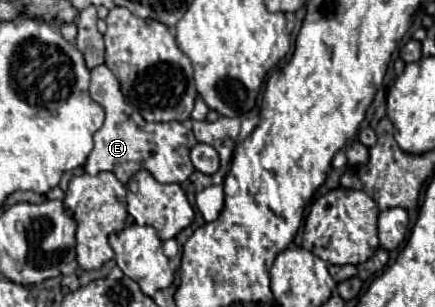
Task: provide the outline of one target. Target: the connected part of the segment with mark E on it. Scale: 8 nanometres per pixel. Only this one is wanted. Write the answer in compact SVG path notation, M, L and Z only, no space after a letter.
M106 65L94 67L90 71L90 97L104 107L106 119L104 125L94 133L94 149L90 151L84 165L86 173L96 175L100 171L110 171L122 183L128 183L128 179L140 169L150 171L154 179L160 183L182 183L192 175L194 165L190 161L190 149L196 145L194 133L178 121L170 123L144 121L138 109L126 103L118 79L110 73Z

